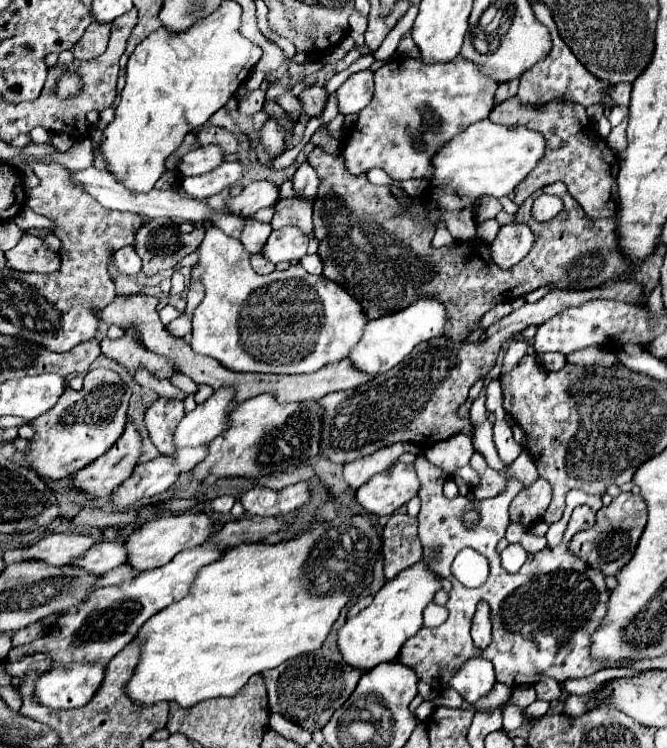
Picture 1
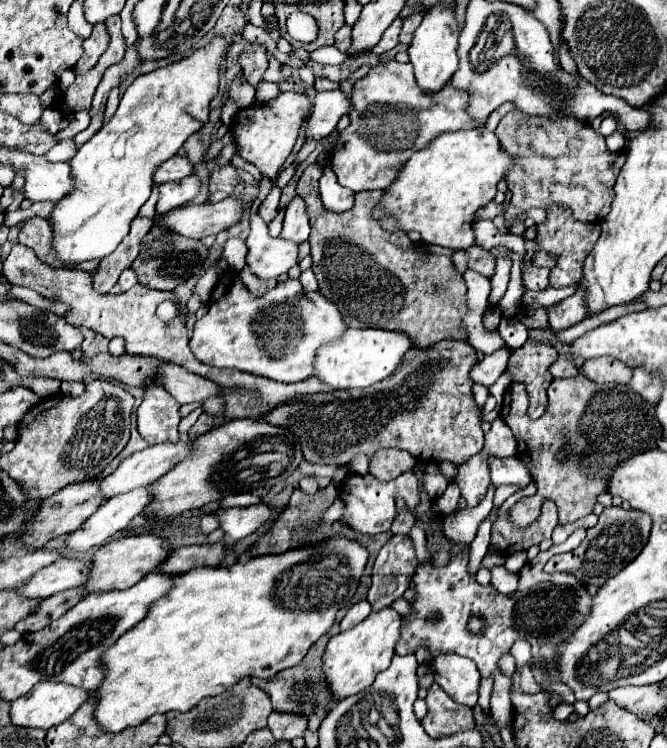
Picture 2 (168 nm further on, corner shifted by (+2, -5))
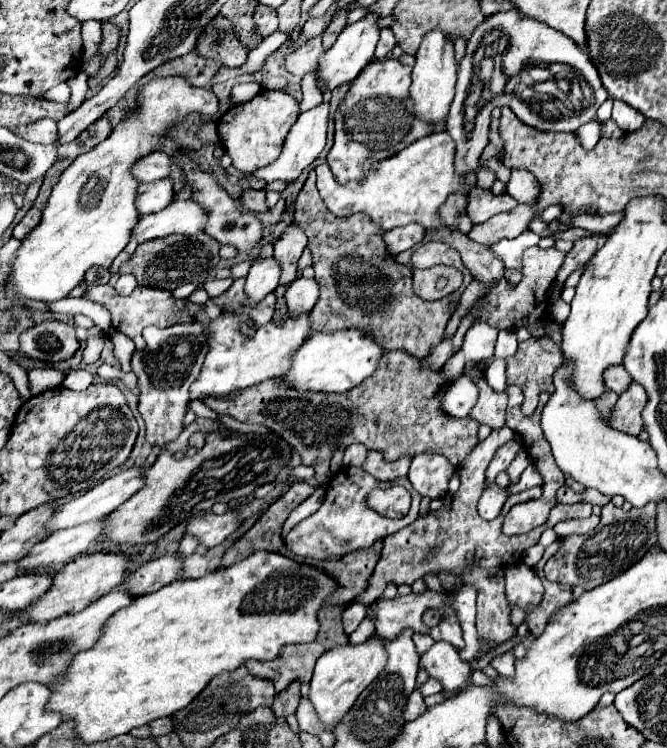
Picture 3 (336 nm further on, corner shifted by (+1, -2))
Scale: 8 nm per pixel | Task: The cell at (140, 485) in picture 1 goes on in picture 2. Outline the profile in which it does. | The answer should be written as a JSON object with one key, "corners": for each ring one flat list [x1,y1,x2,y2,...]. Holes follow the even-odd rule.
{"corners":[[139,487,139,491,105,501,77,531,67,537,67,549,89,551,91,547,101,547,117,531,123,531,133,517,141,515,143,505,147,503,147,487]]}

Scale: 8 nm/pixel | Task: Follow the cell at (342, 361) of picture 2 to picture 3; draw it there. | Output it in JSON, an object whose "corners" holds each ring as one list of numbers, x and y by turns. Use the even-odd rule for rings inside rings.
{"corners":[[362,330,316,332,294,354,292,368,284,376,284,380,298,390,346,392,364,382,368,376,372,376,382,356,384,356,384,346,376,344,376,340,372,340,372,336,368,336]]}

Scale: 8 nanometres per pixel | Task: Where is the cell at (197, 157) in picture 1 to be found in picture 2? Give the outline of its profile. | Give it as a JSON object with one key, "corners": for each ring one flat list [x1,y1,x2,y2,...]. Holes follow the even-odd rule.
{"corners":[[175,155,175,157,171,157,171,159,163,161,163,163,155,169,155,173,153,173,153,181,155,181,155,183,179,181,179,179,183,179,183,177,191,175,191,173,193,173,191,163,189,163,185,157]]}

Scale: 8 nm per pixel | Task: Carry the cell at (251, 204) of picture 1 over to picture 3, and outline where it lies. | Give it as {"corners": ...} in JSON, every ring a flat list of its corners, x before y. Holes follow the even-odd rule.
{"corners":[[174,200,160,212,140,216,138,224,134,226,134,236,138,244,170,234,198,236,204,232,206,222,208,216,200,204,194,204,194,200]]}

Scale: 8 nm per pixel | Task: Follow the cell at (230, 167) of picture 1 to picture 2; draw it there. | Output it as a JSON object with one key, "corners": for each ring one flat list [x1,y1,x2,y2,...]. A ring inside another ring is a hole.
{"corners":[[189,175,187,179,181,179,177,183,163,183,157,189,159,189,159,201,155,205,155,213,163,215,175,207,189,203,199,191,199,179,195,175]]}

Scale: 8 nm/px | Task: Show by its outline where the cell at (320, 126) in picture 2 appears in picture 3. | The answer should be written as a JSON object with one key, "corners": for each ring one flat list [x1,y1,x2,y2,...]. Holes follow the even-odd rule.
{"corners":[[322,102,320,106,308,110,308,112,302,112,298,122,292,126,292,130,288,132,286,136,286,142,284,142,284,150,282,154,278,156,278,160,266,168,260,168,256,170,252,176,256,176,258,180,286,180,286,182,294,182,300,172,310,166,322,152,324,144,326,144,326,130,328,130,328,110,330,110,330,104,328,102]]}

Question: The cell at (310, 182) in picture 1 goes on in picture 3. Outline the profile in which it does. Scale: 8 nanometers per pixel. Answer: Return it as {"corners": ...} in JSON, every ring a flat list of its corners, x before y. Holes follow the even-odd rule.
{"corners":[[288,224,282,236,274,242,274,256,282,264,282,278,280,284,288,284,296,278,296,262,306,248,308,238,298,224]]}

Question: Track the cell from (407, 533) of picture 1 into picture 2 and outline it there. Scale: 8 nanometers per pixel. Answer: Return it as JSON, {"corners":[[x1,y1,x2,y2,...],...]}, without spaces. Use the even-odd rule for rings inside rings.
{"corners":[[405,535,391,537,383,545,383,549,379,551,375,565,373,565,373,585,371,585,369,595,367,595,367,601,371,603,371,611,381,611,381,609,389,607,395,599,399,599,405,593,405,589,409,587,415,569,417,569,417,557,415,557,413,541]]}

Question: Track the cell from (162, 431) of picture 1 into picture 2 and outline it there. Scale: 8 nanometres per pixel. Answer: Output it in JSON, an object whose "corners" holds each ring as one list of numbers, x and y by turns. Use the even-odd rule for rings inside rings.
{"corners":[[157,381,145,385,143,403,137,409,137,429,149,443,177,443,179,441,179,403]]}

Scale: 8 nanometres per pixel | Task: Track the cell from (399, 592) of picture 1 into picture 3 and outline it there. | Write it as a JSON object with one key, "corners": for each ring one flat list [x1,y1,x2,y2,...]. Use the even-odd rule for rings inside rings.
{"corners":[[376,634,368,638,364,644,348,642,344,646,330,648,318,658,314,676,310,680,310,702,314,704,314,710,318,712,326,730,330,730,334,724,340,722,340,718,344,716,344,712,348,712,348,708,352,708,360,692,384,670,386,660,388,660,386,644]]}

